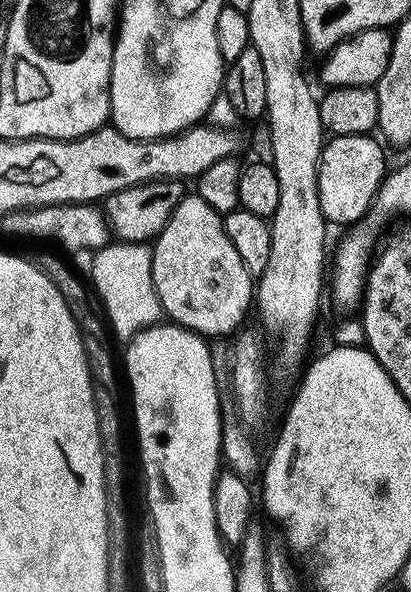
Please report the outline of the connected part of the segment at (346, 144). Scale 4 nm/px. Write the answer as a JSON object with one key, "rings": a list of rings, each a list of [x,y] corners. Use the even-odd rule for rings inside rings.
{"rings":[[[333,135],[321,148],[317,170],[319,181],[319,209],[323,209],[326,224],[361,222],[369,213],[381,181],[387,174],[385,151],[380,138],[367,135]]]}

